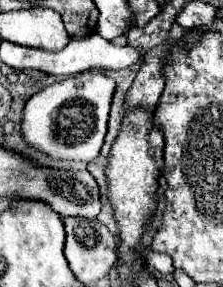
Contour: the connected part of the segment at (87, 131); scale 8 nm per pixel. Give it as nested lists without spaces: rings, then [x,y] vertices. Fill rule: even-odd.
[[[86,71],[34,93],[22,111],[24,141],[58,161],[90,163],[98,157],[104,143],[114,87],[116,85],[110,77],[98,71]]]

